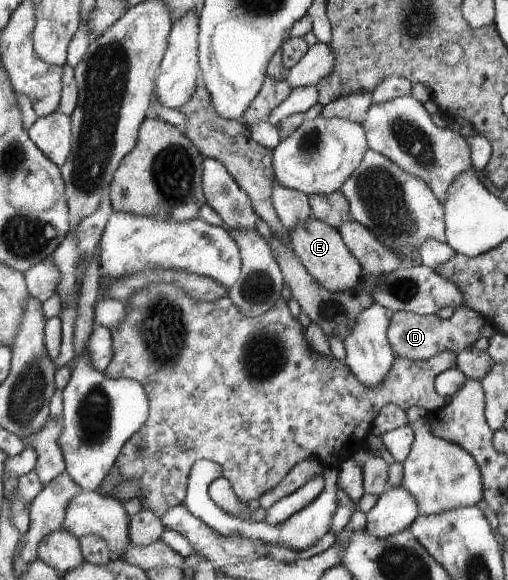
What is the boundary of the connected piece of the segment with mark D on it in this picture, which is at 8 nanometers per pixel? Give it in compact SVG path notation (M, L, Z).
M460 307L447 320L437 315L421 316L406 311L394 312L390 319L390 325L386 329L386 339L390 343L390 349L396 357L405 357L412 361L428 361L438 353L462 353L470 350L470 347L480 339L480 331L486 321L481 313L468 307Z

